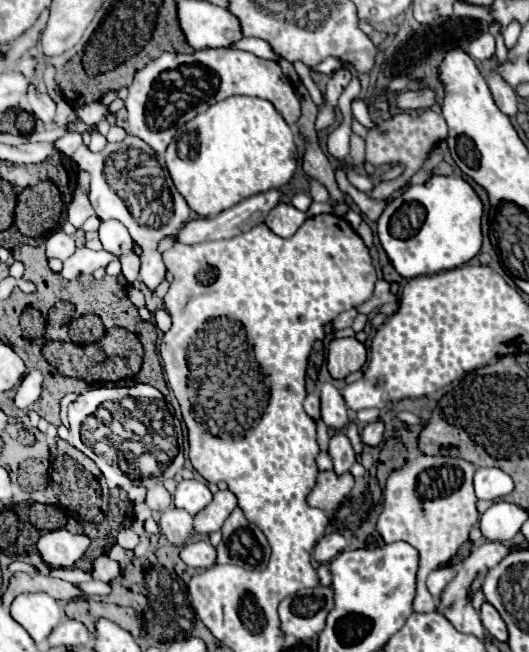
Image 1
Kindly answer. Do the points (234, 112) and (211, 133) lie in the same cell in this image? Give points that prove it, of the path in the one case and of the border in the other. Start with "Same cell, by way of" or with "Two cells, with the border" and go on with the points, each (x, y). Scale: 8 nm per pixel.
Same cell, by way of (223, 125)

